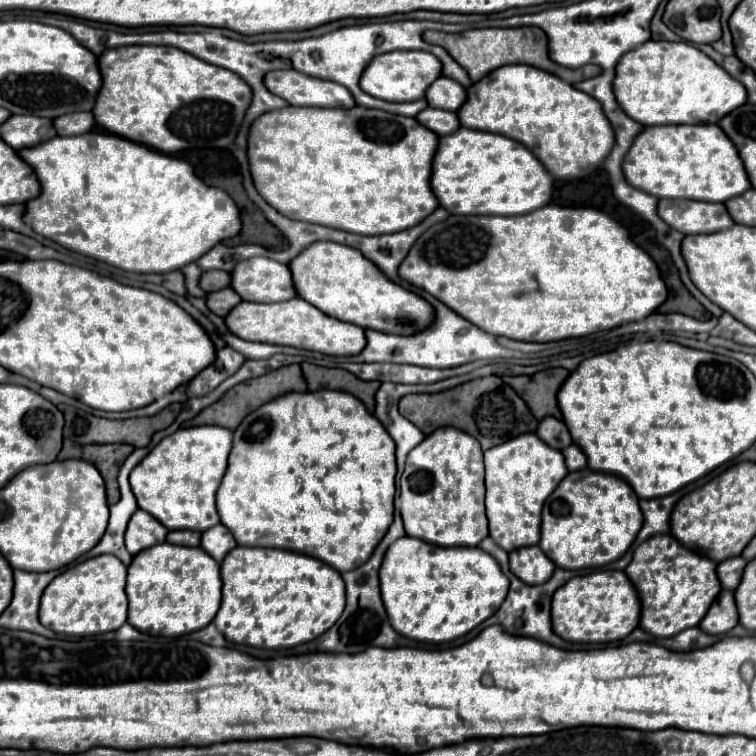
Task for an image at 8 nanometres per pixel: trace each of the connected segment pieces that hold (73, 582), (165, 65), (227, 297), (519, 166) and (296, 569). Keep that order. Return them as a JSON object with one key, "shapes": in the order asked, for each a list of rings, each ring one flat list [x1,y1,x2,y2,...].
{"shapes":[[[102,554,90,560,84,560,62,574,58,574,42,594,40,620,46,628,56,634,68,636,92,636,118,630,126,622,128,600,126,600,126,566,110,556]],[[122,46,106,50,98,58,102,72,102,88,94,108,96,122,114,134,146,144,148,148,178,154,190,148,228,148,244,122,246,108,250,108,250,88,238,74,206,64,188,52,172,46]],[[224,288,224,290,208,294,208,308,218,316,226,316,240,302,242,298,232,288]],[[460,128,450,136,442,136,436,156,434,156,434,172,432,172,432,190,442,208,450,214,500,214,514,216,534,212,546,206,552,200,552,176,546,172,542,162,520,142,490,134,482,130]],[[236,546,222,562,222,604,214,618,218,632,234,644,254,648,292,648,324,634,344,610,344,580,328,564,290,550]]]}

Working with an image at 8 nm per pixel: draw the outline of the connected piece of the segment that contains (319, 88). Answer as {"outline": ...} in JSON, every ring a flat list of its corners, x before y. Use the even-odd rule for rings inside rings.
{"outline":[[272,70,266,74,266,88,288,100,292,106,354,108,352,92,336,82,306,76,296,70]]}

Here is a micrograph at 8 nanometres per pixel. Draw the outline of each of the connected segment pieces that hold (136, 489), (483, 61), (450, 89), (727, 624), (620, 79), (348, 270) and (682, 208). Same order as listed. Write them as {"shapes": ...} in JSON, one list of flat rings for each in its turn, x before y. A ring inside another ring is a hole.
{"shapes":[[[222,426,182,428,166,436,130,474,130,486,138,506,150,512,168,530,204,532,220,522,216,490,228,466,232,432]],[[518,26,518,28,480,28,480,30,466,30,460,34,446,34,446,32,436,32,428,30,424,32,424,40,438,44,448,50,448,54,470,74,472,82,482,80,488,72,494,68,506,66,506,64,528,64,536,66,540,70,546,70,554,76,560,76,568,84,582,82,586,78,594,78,600,74,598,66,586,66,586,68,564,68,550,60,548,56,548,36,544,34,542,28,538,26]],[[440,76,426,92,428,106,432,108,442,108,442,110,460,110,462,104,466,102,466,88,458,84,452,78]],[[722,590,702,622,698,624,706,634,726,634,738,624,738,612,734,604,734,592]],[[648,40,616,66,614,94,620,108,642,126,658,124,718,124,722,116,746,104,746,88,722,66,684,42]],[[314,242,288,266,300,298,324,314,352,322,364,330,414,336,434,322,434,306,430,306,422,296,386,278,386,274,382,274,380,268,356,248,336,242]],[[660,200,660,218,682,234,714,234,734,226,724,204,696,200]]]}

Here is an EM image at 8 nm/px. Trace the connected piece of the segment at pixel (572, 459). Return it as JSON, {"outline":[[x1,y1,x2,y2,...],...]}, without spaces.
{"outline":[[570,444,568,448,564,448,562,454,566,458,566,466,568,466,570,472,586,468,586,456,584,456,584,452,576,444]]}

